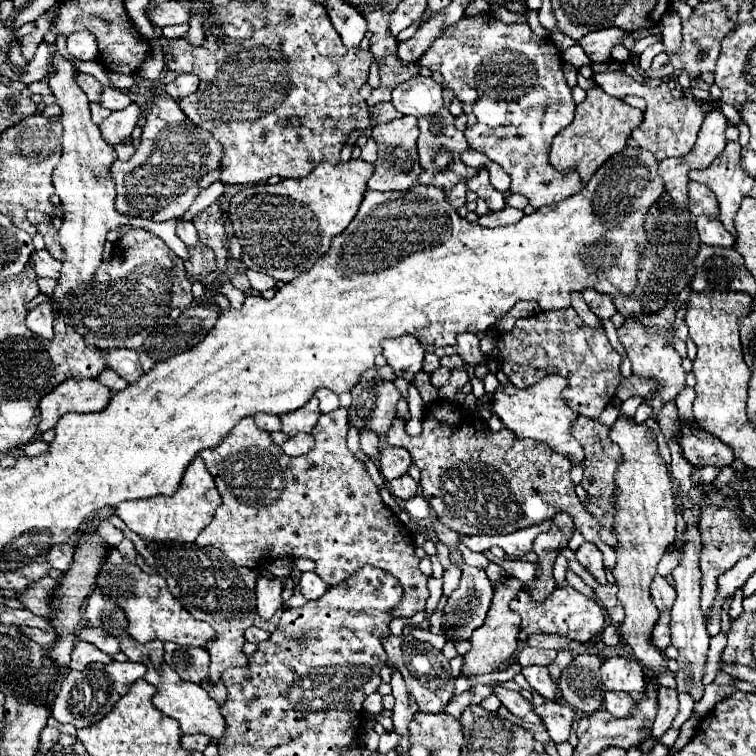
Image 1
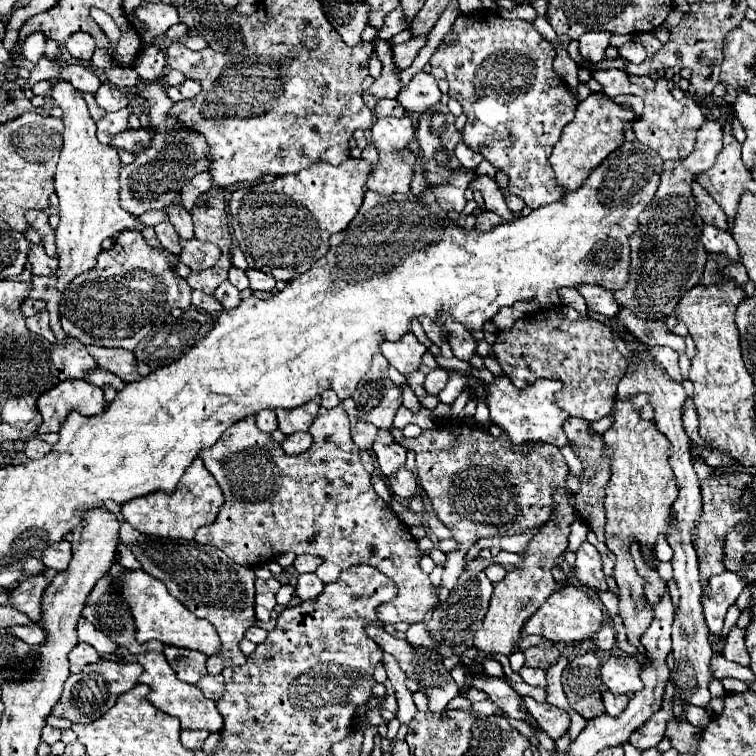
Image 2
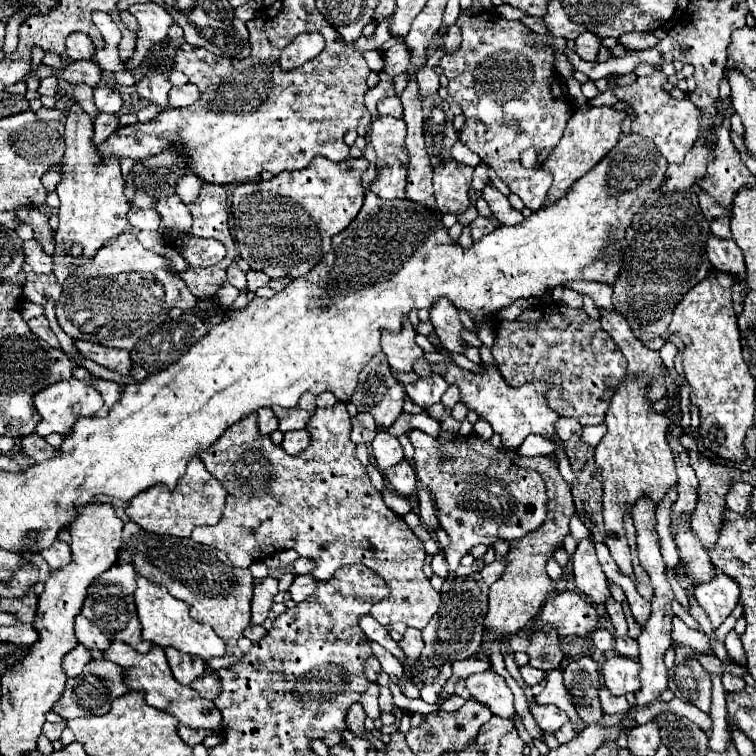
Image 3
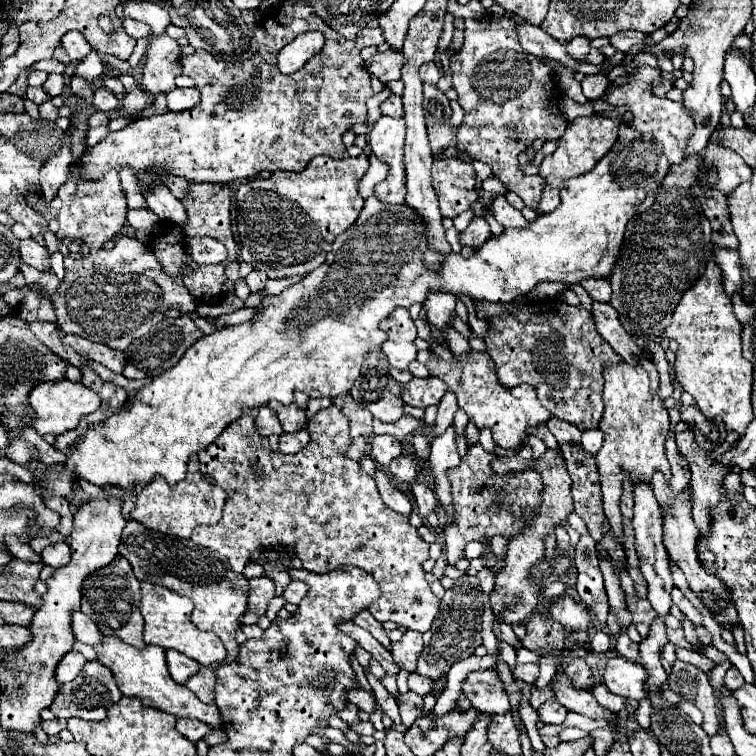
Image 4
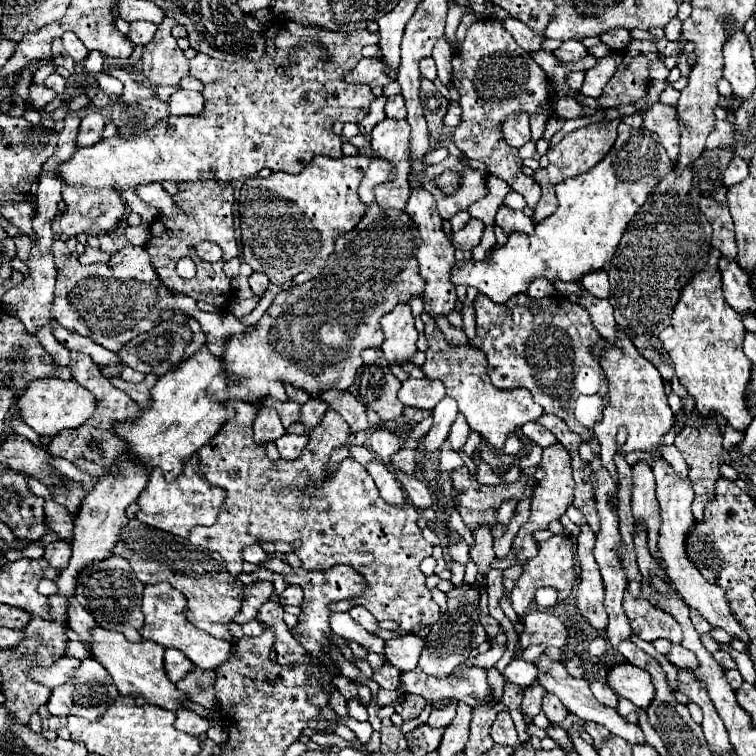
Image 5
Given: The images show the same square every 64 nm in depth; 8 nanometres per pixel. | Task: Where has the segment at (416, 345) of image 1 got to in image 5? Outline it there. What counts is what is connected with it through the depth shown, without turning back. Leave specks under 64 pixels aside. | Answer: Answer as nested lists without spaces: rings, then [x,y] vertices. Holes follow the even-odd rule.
[[[398,304],[392,312],[388,312],[382,320],[382,332],[386,340],[382,342],[382,352],[390,364],[410,362],[416,354],[418,332],[414,328],[414,316],[410,314],[408,304]]]

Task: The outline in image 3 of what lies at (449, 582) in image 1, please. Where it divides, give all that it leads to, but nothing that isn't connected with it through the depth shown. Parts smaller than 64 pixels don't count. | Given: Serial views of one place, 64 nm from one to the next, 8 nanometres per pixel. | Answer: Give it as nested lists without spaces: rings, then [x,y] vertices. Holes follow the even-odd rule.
[[[422,430],[410,434],[410,442],[416,450],[414,468],[420,482],[430,490],[434,504],[438,506],[440,526],[450,536],[450,546],[444,556],[450,564],[446,582],[454,582],[454,570],[472,546],[488,544],[496,540],[518,540],[528,532],[540,528],[546,520],[546,486],[538,470],[526,470],[514,464],[516,450],[494,448],[490,440],[480,436],[456,436],[450,440],[432,438]]]

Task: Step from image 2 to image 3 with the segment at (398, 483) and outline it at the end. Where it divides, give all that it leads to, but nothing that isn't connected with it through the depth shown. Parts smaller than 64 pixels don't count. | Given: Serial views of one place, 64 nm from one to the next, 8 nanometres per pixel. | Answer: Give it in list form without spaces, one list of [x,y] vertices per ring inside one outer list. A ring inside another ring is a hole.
[[[408,460],[396,464],[394,468],[390,468],[386,474],[388,484],[392,486],[392,490],[404,498],[410,498],[416,492],[418,480],[416,480],[416,472],[412,468],[412,464]]]

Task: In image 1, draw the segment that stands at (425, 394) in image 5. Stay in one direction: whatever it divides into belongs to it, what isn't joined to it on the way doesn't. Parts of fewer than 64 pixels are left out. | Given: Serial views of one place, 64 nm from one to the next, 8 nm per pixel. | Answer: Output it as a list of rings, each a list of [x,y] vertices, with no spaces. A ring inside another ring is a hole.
[[[440,366],[438,370],[434,370],[432,372],[432,384],[436,386],[436,388],[442,388],[444,384],[448,384],[450,382],[450,370],[448,368],[444,368],[444,366]]]

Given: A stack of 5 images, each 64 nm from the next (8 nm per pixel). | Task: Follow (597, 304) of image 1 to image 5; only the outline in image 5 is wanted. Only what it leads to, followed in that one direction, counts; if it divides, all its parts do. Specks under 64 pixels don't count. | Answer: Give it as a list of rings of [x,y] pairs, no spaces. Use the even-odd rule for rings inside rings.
[[[592,272],[592,274],[584,276],[584,278],[580,280],[580,284],[582,284],[590,294],[594,294],[596,298],[608,298],[610,284],[608,284],[608,274],[606,274],[606,272]]]

